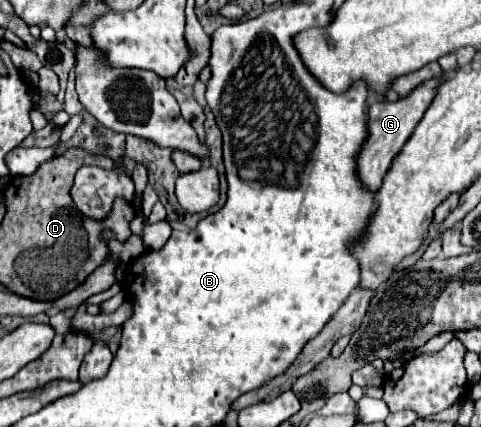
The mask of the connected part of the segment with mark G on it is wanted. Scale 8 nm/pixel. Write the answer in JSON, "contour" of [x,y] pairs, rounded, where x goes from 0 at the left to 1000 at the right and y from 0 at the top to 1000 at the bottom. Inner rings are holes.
{"contour":[[[921,178],[917,183],[896,183],[892,192],[879,192],[875,201],[867,201],[867,211],[859,211],[859,220],[846,220],[846,225],[821,234],[821,239],[800,239],[796,234],[796,239],[784,239],[767,253],[767,323],[763,323],[759,342],[751,347],[751,356],[742,365],[746,417],[767,445],[788,445],[792,440],[796,412],[813,393],[817,370],[834,356],[842,333],[854,323],[863,295],[871,290],[884,258],[900,239],[900,230],[909,220],[909,201],[917,192],[921,192]]]}

